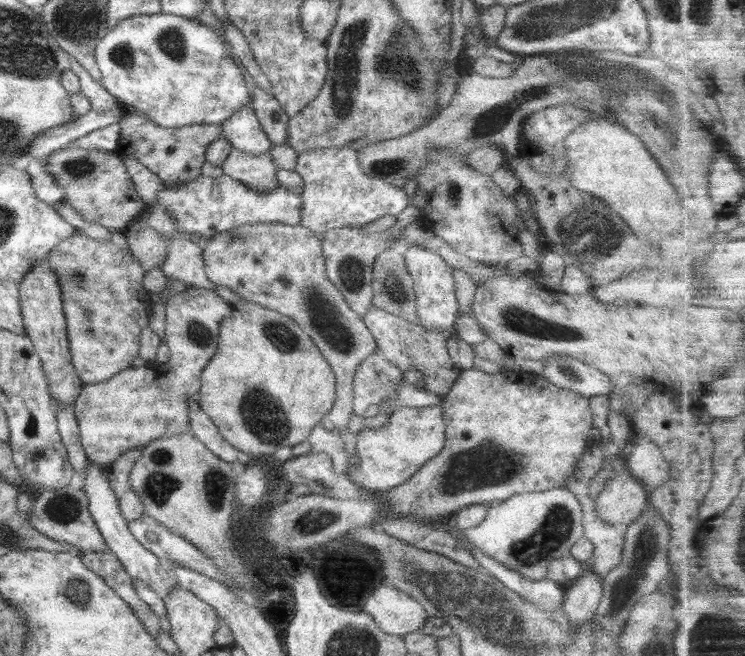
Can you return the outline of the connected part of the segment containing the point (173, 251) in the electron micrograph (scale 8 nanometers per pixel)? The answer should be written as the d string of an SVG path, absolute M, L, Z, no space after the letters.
M176 233L173 241L169 244L167 257L161 266L161 271L168 279L182 280L194 287L213 290L216 286L207 276L204 270L203 244L194 244L190 233Z

